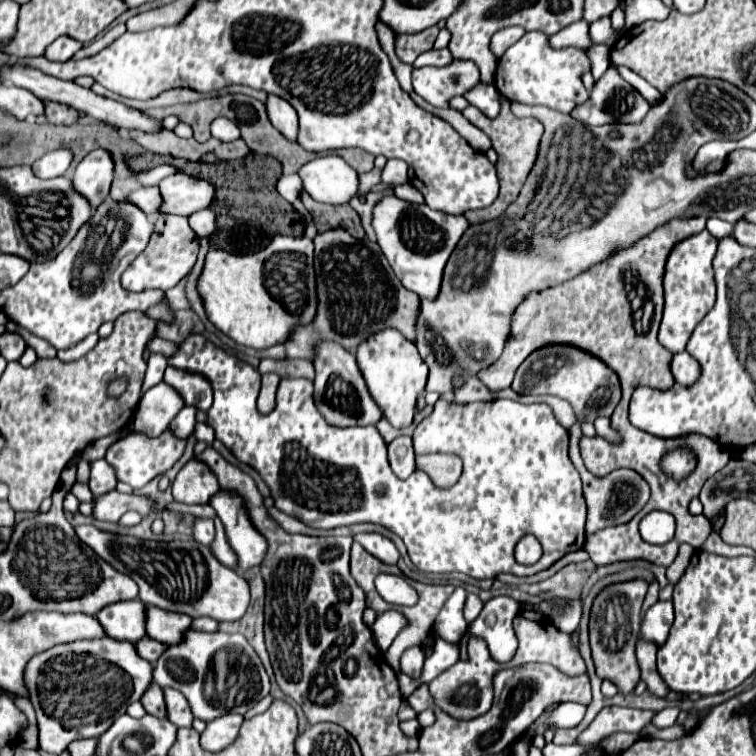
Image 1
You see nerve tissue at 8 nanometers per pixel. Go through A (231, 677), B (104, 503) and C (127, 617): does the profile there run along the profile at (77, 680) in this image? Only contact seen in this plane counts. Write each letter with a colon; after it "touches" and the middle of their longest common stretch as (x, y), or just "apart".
A: touches (152, 673)
B: apart
C: touches (119, 640)

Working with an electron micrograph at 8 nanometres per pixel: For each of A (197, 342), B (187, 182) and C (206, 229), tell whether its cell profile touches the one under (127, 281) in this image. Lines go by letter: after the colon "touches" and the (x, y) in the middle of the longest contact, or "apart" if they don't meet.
A: apart
B: touches (173, 214)
C: touches (192, 229)

